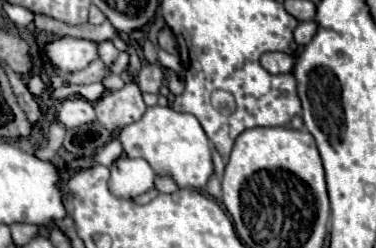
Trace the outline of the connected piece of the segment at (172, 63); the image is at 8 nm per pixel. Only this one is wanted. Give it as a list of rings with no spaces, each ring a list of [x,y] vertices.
[[[159,49],[159,63],[161,63],[163,67],[167,67],[167,69],[175,71],[175,73],[179,73],[179,71],[181,71],[179,57],[173,57],[173,55],[169,55],[169,53],[165,53],[165,51],[161,51],[161,49]]]

